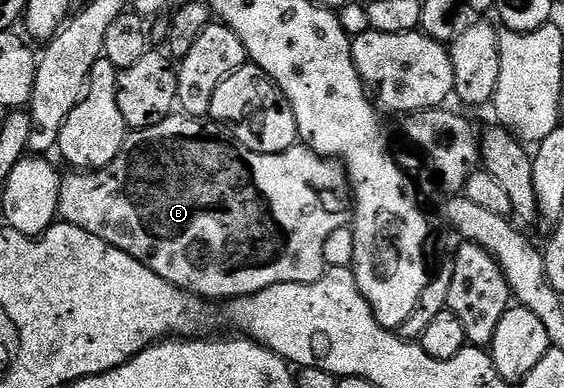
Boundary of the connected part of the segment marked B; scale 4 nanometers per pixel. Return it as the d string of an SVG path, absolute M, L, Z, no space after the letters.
M172 114L153 126L132 131L123 143L122 152L109 166L94 170L71 170L68 176L66 174L62 177L58 215L68 224L81 226L81 230L89 230L89 234L97 234L97 238L109 242L109 246L125 250L125 254L137 258L137 262L149 266L149 270L182 292L190 292L192 296L206 298L211 302L226 302L236 296L252 296L254 292L274 284L317 282L317 278L321 278L328 267L325 260L326 239L338 228L348 227L349 213L353 208L353 193L343 165L318 156L306 146L296 146L281 154L251 152L230 139L223 140L222 134L214 127L218 128L214 123L204 122L194 116Z

